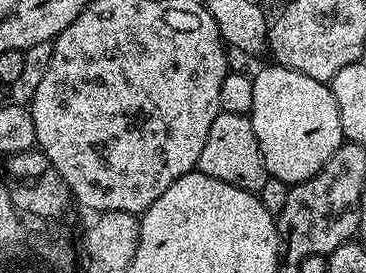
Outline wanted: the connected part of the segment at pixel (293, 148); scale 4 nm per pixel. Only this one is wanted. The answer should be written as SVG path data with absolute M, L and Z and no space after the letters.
M271 66L255 72L252 80L254 105L250 118L254 137L258 137L262 161L271 178L289 185L301 183L314 177L346 142L342 120L338 118L338 101L334 101L329 84L314 81L314 77L294 69Z

